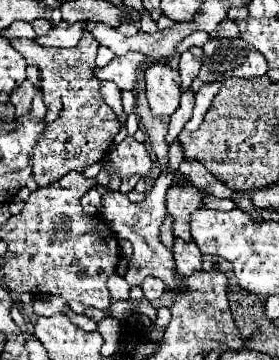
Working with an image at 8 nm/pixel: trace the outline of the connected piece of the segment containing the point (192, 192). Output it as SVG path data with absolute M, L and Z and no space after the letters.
M170 187L166 195L168 215L174 219L174 237L192 241L190 237L190 215L202 207L202 197L194 187Z

